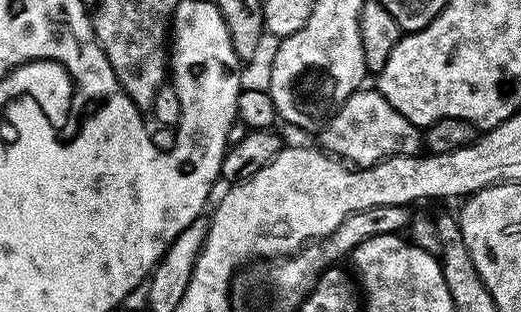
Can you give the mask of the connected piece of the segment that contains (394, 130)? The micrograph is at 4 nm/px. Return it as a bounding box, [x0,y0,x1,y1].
[319,88,423,167]

